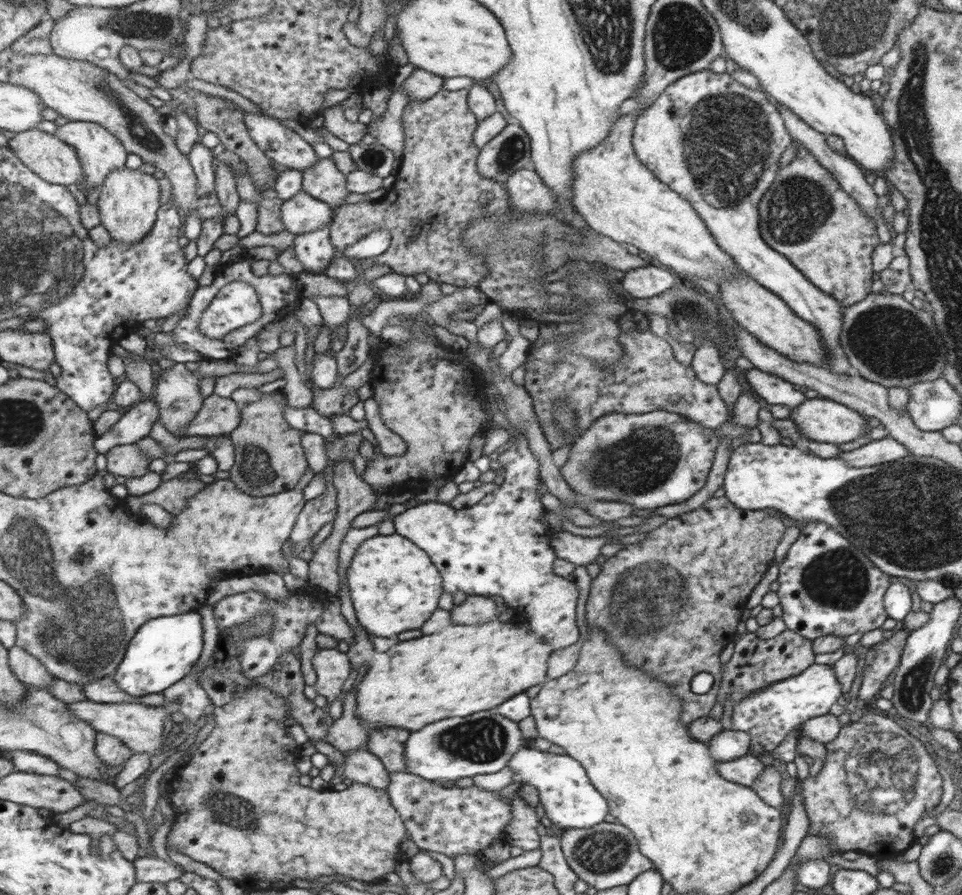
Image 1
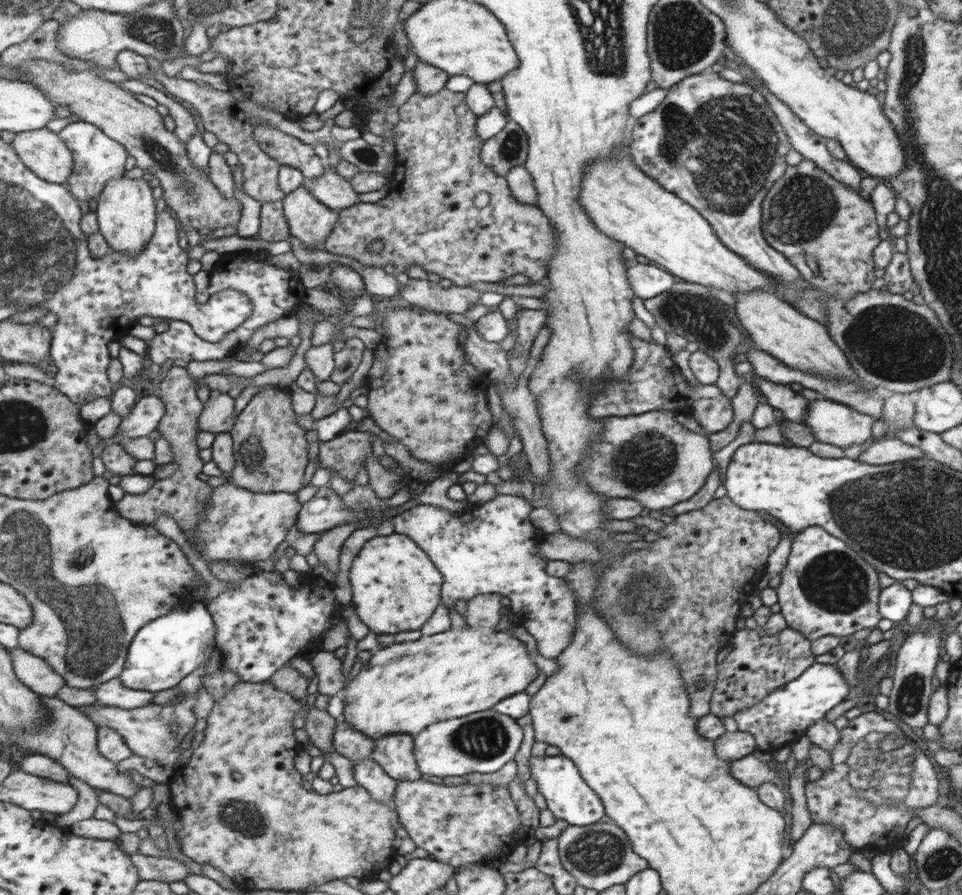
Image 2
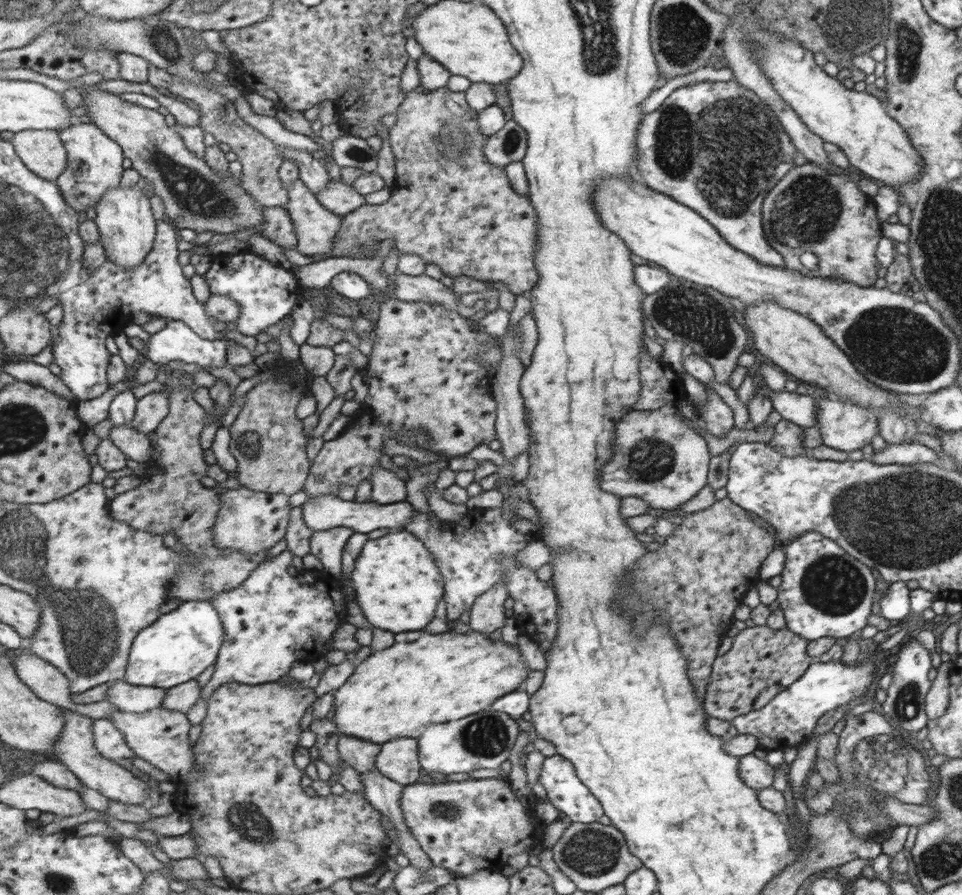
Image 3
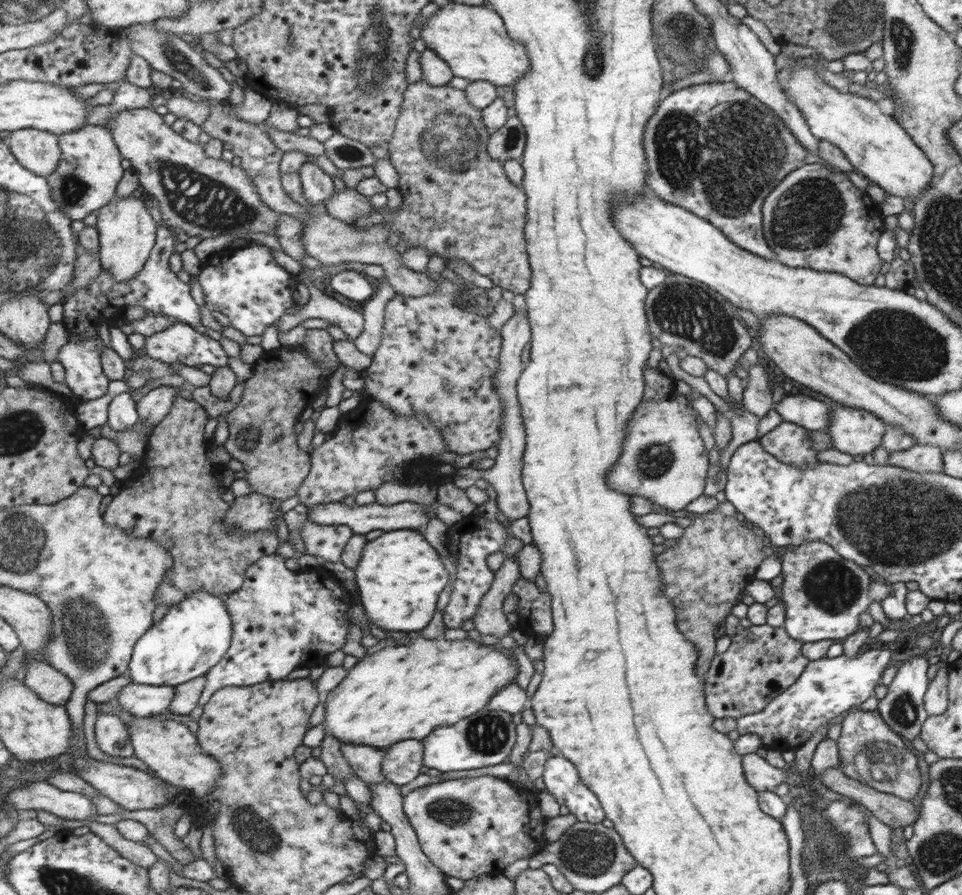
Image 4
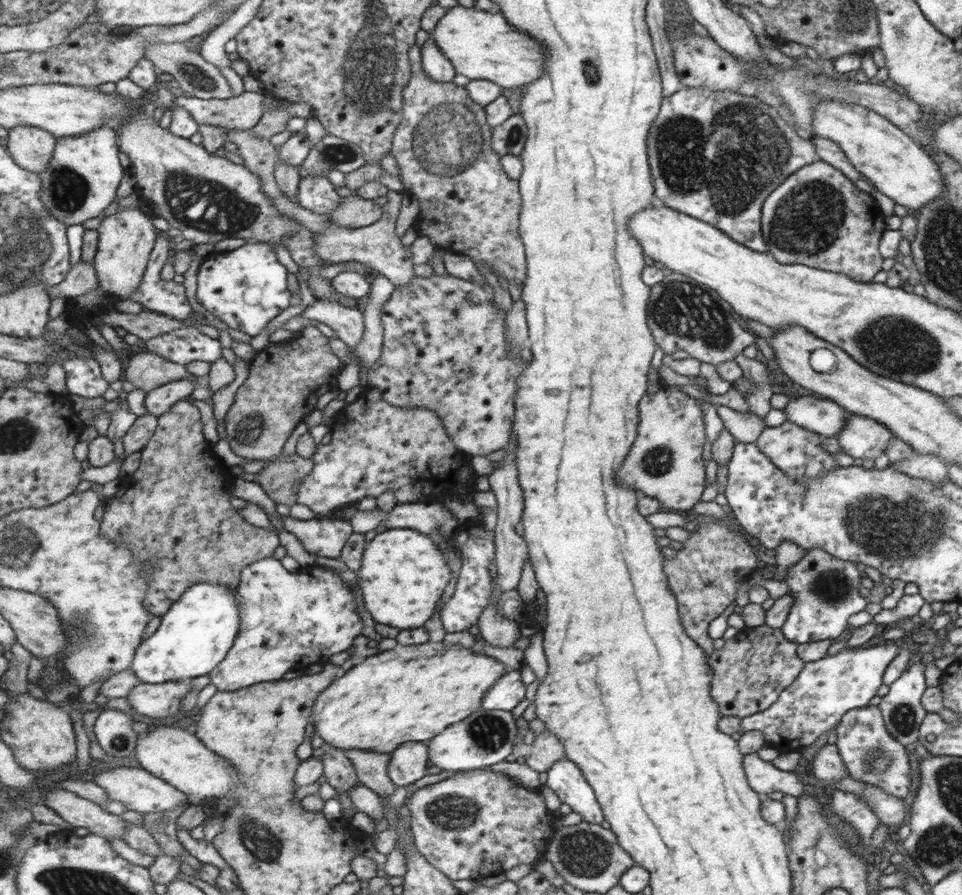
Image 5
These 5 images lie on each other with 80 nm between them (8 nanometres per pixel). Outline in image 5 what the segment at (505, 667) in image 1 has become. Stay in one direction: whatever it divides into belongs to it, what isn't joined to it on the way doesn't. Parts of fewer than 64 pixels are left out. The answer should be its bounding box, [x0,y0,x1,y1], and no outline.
[312,641,505,753]

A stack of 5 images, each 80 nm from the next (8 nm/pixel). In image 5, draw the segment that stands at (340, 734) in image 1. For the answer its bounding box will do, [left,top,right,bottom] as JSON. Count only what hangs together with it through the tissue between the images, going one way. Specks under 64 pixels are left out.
[347,750,396,796]

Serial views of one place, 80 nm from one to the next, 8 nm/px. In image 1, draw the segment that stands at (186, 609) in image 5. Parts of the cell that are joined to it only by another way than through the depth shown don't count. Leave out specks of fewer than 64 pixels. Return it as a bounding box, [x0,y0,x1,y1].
[113,610,204,697]

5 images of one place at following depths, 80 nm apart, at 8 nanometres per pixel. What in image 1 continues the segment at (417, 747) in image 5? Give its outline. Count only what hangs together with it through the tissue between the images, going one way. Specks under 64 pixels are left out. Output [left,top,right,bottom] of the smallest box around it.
[366,727,408,772]

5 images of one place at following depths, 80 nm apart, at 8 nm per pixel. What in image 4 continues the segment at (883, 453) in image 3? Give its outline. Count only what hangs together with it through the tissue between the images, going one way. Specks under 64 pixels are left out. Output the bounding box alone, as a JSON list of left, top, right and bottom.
[886,444,943,473]

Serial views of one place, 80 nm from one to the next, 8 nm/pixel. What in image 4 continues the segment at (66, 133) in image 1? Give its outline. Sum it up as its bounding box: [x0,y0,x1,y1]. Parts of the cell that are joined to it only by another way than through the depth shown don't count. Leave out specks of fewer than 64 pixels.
[47,126,125,220]

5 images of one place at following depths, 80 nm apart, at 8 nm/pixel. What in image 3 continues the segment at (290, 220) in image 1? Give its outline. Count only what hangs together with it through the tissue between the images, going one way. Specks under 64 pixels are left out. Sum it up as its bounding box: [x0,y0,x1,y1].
[286,179,344,257]

